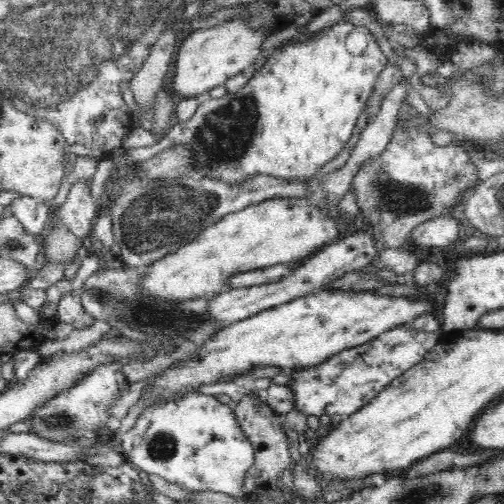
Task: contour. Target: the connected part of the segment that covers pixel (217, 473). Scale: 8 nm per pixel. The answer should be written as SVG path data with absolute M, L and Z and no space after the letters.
M193 391L141 413L134 427L122 436L121 452L143 475L158 475L196 493L214 491L238 498L250 496L244 488L244 478L255 455L230 406L218 402L216 396Z

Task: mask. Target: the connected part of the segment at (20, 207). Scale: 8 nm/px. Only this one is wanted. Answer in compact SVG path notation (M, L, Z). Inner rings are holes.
M22 195L14 200L6 211L23 224L28 234L37 238L40 238L44 227L50 221L50 217L48 217L49 206L46 206L42 200L30 196Z

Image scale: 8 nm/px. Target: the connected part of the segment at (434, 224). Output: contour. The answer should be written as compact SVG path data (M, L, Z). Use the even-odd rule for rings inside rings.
M450 214L426 220L412 230L410 243L416 246L448 246L458 242L459 216Z

